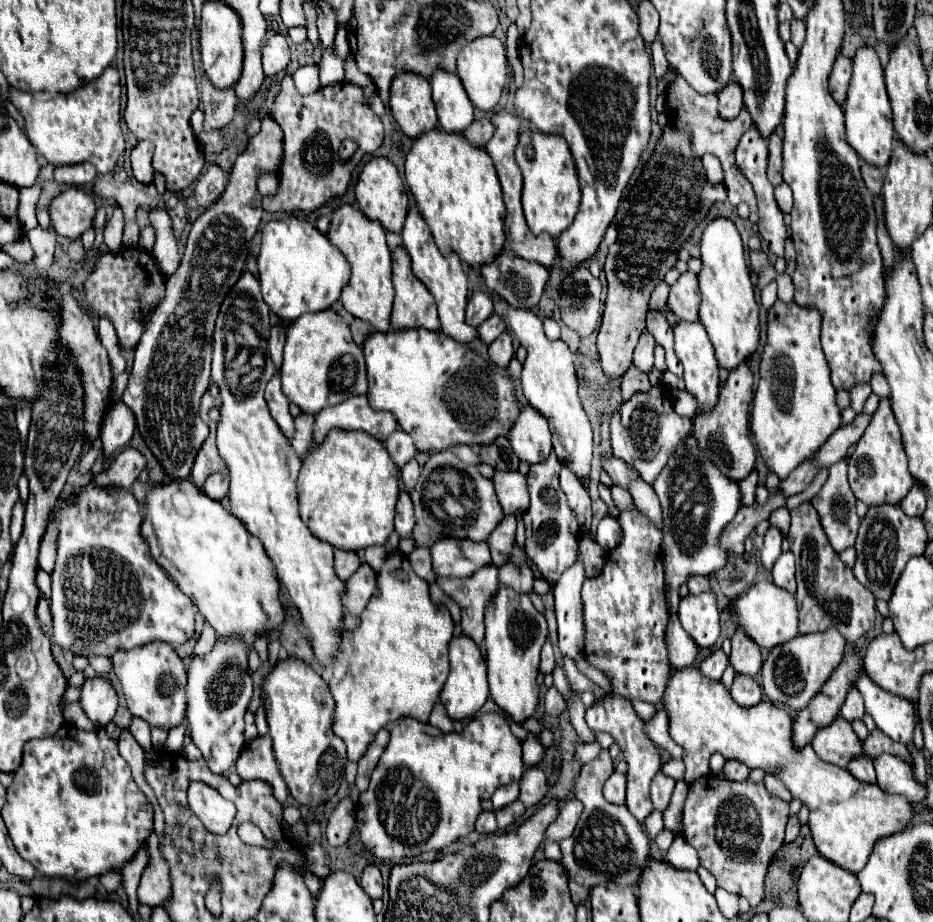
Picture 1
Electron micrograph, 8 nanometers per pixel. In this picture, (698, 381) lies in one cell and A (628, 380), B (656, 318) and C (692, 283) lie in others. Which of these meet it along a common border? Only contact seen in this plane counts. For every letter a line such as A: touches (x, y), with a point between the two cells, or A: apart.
A: apart
B: touches (676, 354)
C: touches (688, 321)

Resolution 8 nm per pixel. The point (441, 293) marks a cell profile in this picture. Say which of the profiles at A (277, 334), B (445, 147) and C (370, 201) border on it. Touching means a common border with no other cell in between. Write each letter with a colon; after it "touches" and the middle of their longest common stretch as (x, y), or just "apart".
A: apart
B: touches (434, 240)
C: touches (404, 220)

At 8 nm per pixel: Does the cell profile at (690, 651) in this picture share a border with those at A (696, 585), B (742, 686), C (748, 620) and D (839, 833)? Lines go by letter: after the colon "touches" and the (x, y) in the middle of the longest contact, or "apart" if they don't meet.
A: apart
B: apart
C: apart
D: touches (685, 665)

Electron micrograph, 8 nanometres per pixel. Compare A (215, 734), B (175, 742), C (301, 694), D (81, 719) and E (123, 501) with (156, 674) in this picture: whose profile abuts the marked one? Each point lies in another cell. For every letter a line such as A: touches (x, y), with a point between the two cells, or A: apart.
A: touches (185, 692)
B: touches (175, 725)
C: apart
D: apart
E: touches (143, 645)

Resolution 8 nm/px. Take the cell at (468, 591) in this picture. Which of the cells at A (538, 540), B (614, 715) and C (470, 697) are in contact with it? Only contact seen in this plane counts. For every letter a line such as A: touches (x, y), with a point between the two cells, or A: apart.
A: apart
B: apart
C: touches (472, 639)

